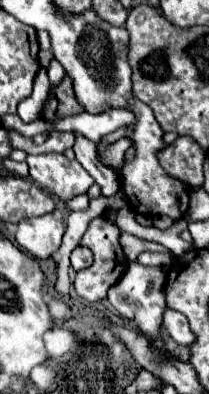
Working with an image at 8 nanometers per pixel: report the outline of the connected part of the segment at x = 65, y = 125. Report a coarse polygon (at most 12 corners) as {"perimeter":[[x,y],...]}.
{"perimeter":[[130,110],[82,112],[56,122],[58,130],[80,132],[92,142],[124,122],[136,122]]}

